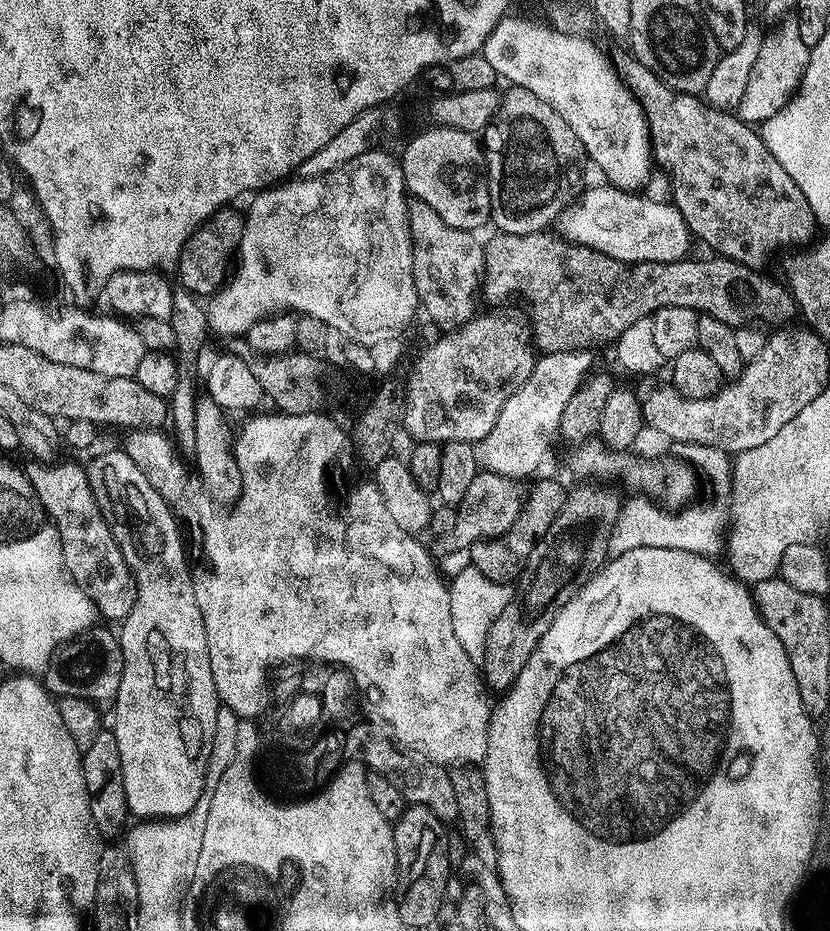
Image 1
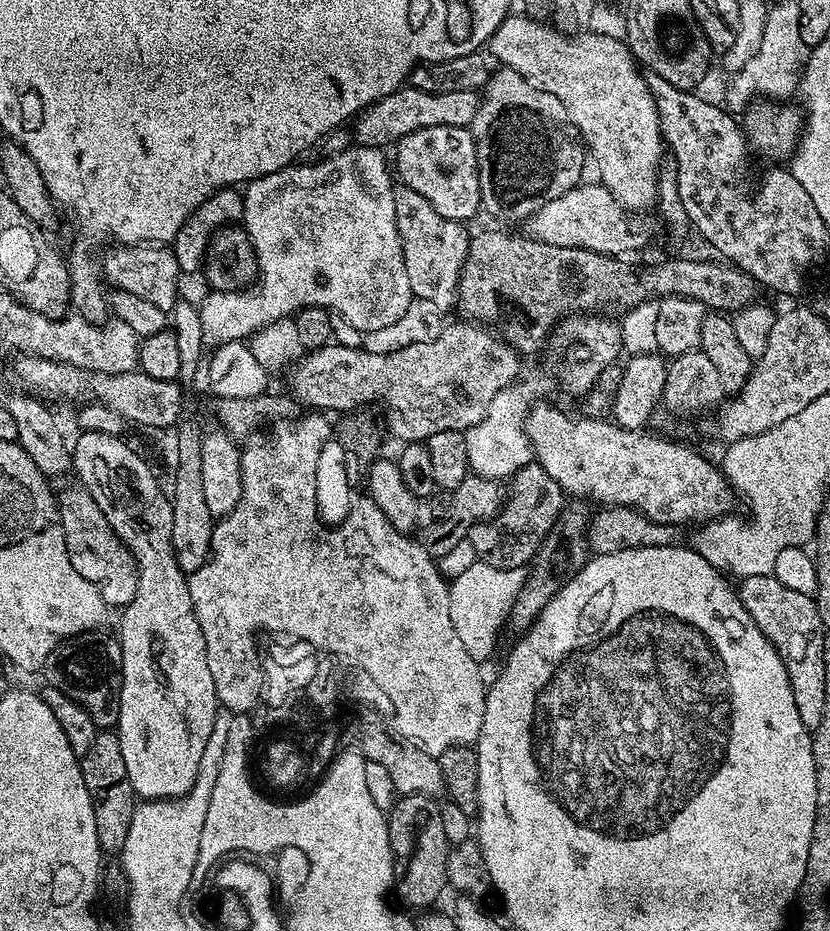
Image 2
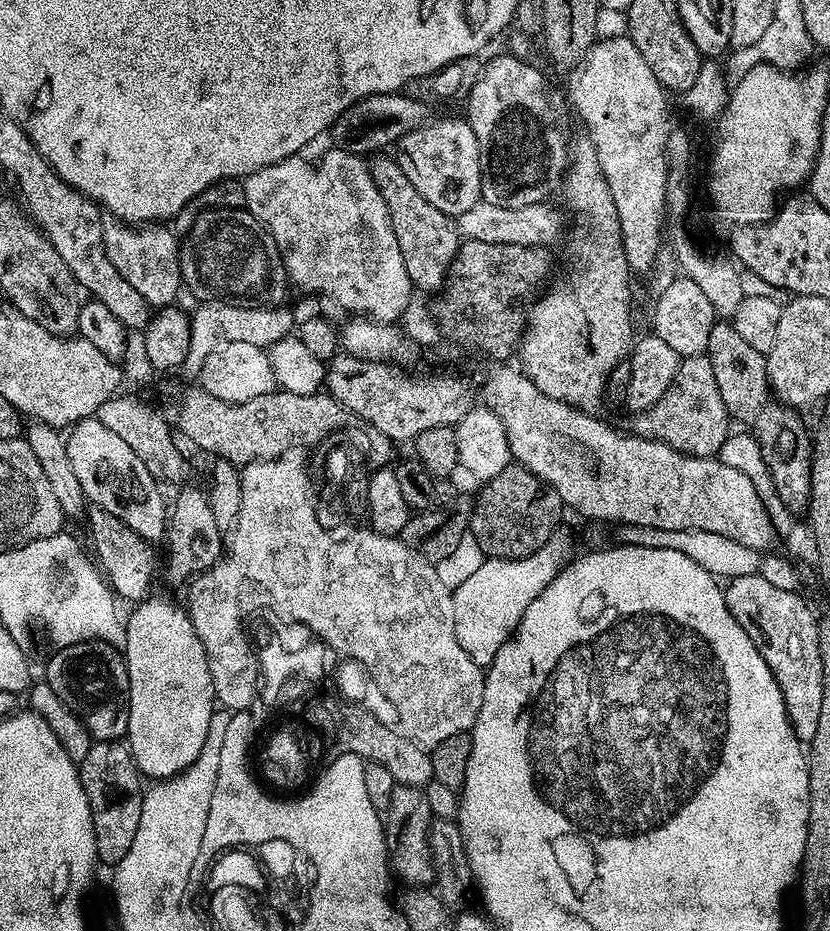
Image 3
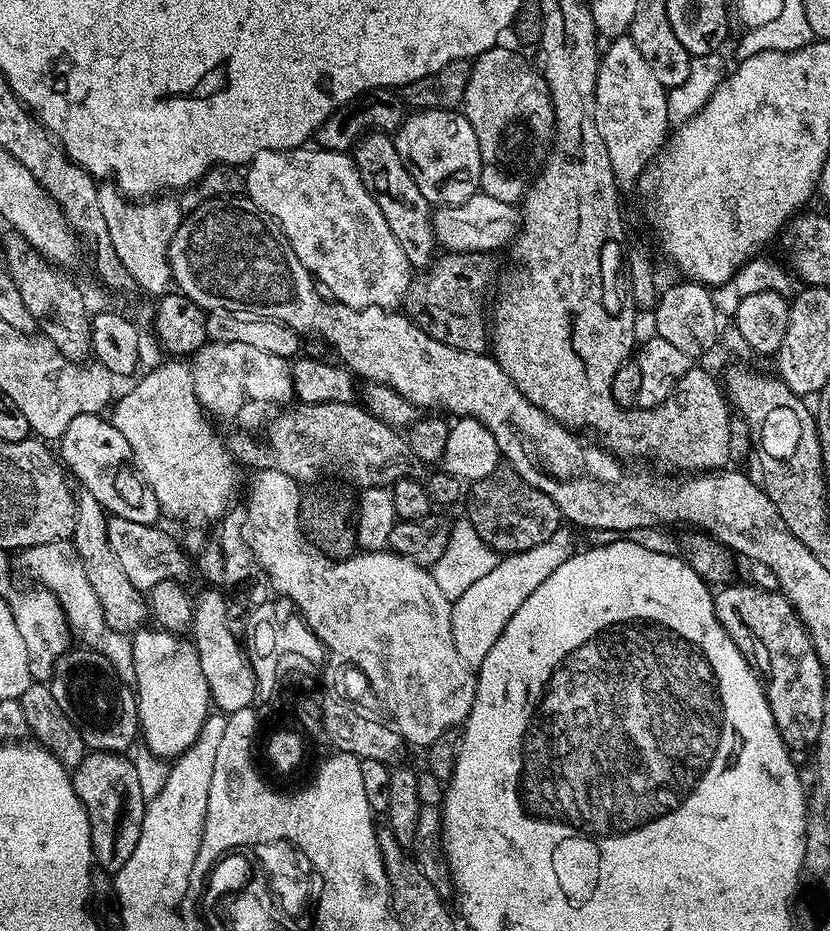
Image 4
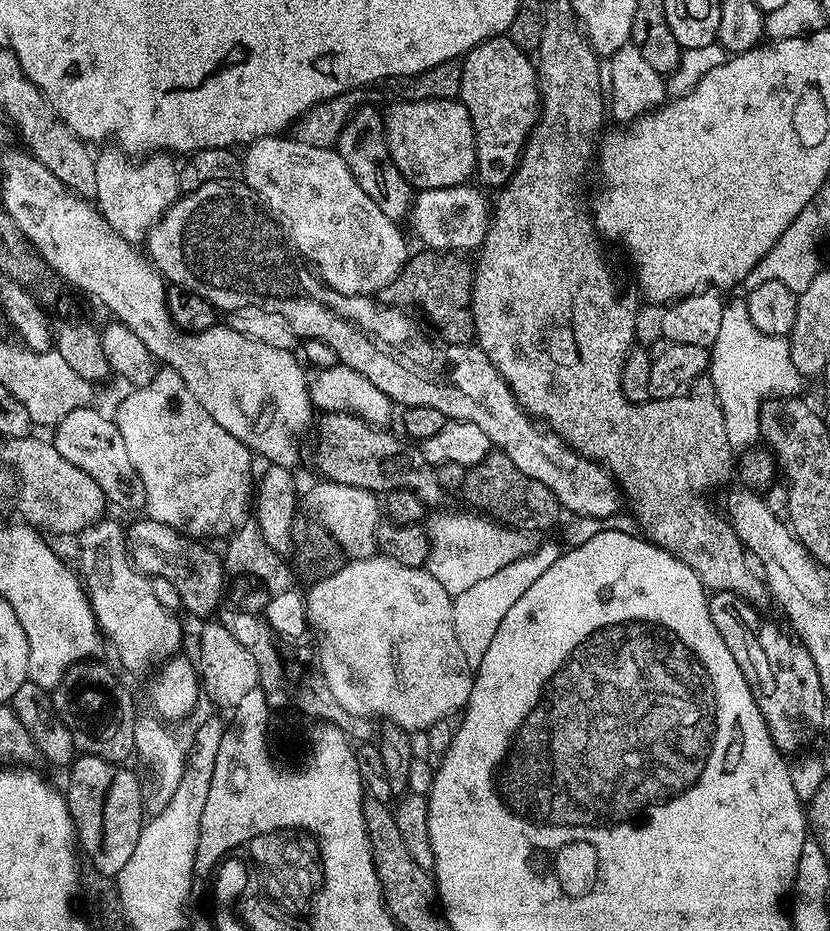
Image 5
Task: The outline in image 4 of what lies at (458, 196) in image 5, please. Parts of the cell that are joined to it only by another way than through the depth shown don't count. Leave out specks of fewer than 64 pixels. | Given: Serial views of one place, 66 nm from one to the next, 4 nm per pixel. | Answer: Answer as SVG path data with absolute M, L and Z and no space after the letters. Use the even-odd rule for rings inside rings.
M479 191L475 196L466 198L461 204L441 205L432 216L432 229L436 243L449 252L487 252L495 253L495 248L507 245L515 239L522 216L513 204L498 202L498 198L490 198Z

